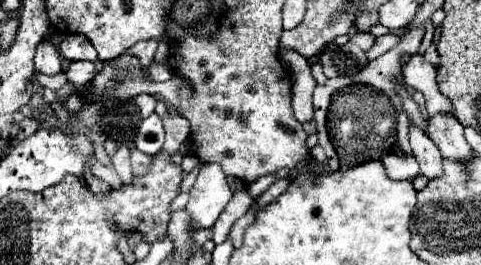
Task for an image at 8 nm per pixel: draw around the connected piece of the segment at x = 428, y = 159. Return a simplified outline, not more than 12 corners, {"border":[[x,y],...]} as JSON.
{"border":[[410,127],[410,145],[422,175],[444,175],[440,149],[418,127]]}

